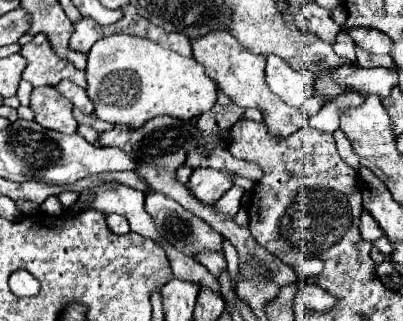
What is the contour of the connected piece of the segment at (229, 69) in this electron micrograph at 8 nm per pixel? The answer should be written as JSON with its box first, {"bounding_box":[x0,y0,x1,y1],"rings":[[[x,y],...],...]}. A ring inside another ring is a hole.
{"bounding_box":[190,31,308,137],"rings":[[[228,31],[206,33],[200,39],[190,39],[190,43],[192,43],[194,59],[204,65],[208,77],[212,77],[216,81],[218,89],[222,89],[236,105],[240,105],[244,109],[256,107],[264,113],[264,121],[268,125],[270,135],[288,137],[306,123],[308,115],[302,109],[286,105],[280,97],[276,97],[276,93],[272,93],[268,89],[266,79],[264,79],[264,65],[266,65],[264,55],[254,55],[254,53],[246,51],[242,45],[236,43],[236,39]]]}

